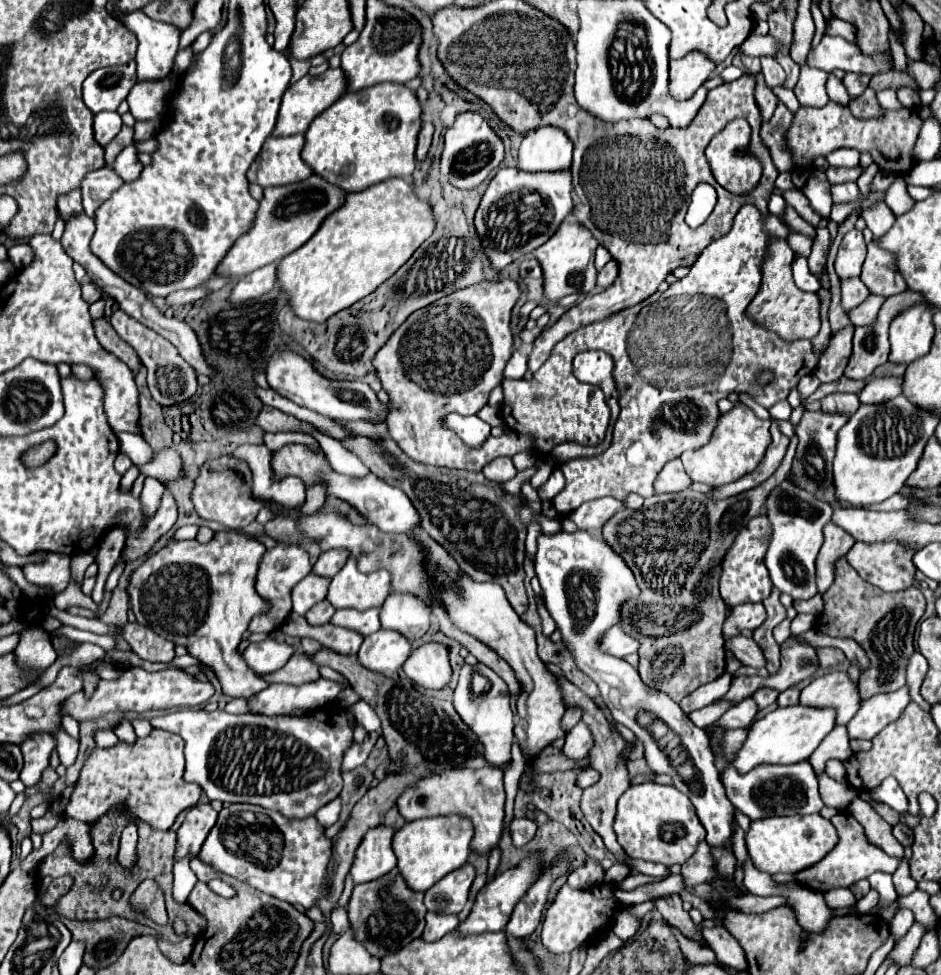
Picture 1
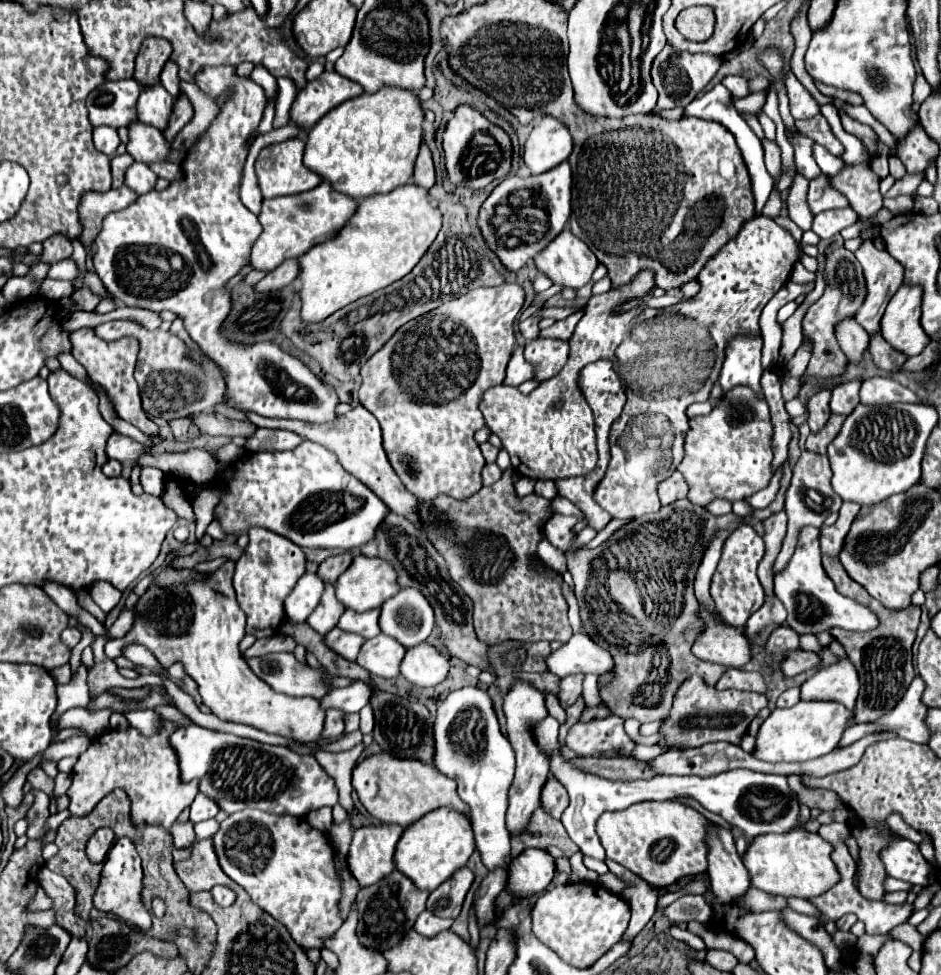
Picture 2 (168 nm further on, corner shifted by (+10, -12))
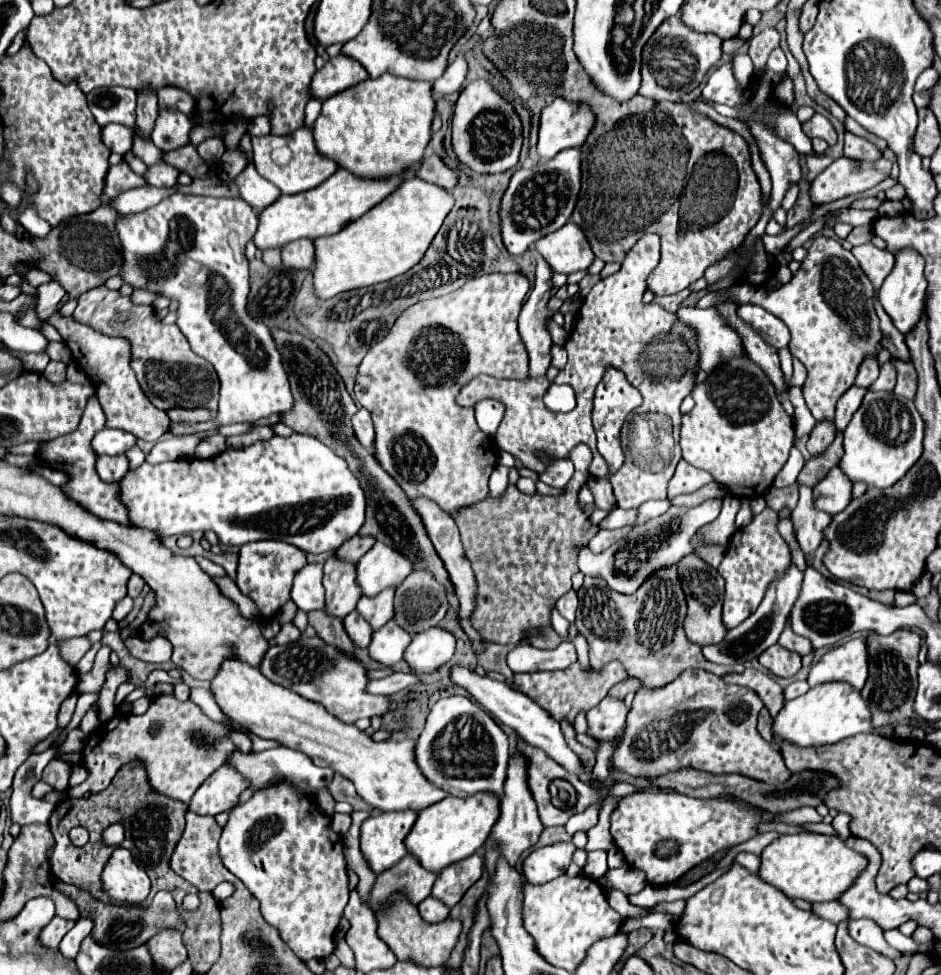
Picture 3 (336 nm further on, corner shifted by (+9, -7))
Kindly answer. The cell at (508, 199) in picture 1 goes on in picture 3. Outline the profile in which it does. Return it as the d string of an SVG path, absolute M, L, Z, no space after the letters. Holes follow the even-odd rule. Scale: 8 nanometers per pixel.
M563 149L553 159L535 165L533 169L519 169L511 177L509 189L501 201L501 229L503 241L511 255L523 255L537 239L561 229L577 203L581 189L581 151Z

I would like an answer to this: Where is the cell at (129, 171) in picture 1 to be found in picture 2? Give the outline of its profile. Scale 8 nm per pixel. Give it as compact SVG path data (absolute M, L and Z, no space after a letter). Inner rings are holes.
M134 162L124 174L124 184L136 194L150 192L154 188L154 182L156 182L156 174L146 164L140 162Z

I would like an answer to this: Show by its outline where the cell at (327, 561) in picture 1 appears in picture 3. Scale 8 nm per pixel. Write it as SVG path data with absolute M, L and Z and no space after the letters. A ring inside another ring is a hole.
M351 537L351 541L345 541L341 547L339 547L339 557L347 557L347 561L359 561L371 547L375 545L375 539L373 537Z

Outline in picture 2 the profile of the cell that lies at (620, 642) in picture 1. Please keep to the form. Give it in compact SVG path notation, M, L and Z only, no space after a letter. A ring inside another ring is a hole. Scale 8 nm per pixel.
M584 630L576 632L558 650L550 652L546 664L558 676L588 674L588 672L600 676L604 672L614 670L612 654L606 654L606 650L596 642L592 642L592 638Z

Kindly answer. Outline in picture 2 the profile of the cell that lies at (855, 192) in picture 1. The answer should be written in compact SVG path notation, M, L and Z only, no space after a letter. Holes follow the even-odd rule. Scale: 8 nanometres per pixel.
M834 208L834 210L826 210L826 212L816 214L812 230L820 238L832 238L840 230L844 230L846 226L854 224L856 220L858 220L858 214L854 210L850 210L850 208Z

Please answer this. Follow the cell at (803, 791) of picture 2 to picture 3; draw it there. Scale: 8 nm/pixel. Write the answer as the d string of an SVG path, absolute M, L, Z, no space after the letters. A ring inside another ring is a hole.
M685 669L675 681L663 685L659 689L641 687L635 693L633 707L627 715L625 729L619 735L617 749L611 757L611 769L623 771L633 777L653 779L667 775L669 771L677 771L683 767L707 771L707 773L739 773L753 777L765 783L783 783L791 775L783 765L781 753L767 743L757 731L757 715L763 707L759 695L747 687L727 685L721 677L711 675L703 669Z

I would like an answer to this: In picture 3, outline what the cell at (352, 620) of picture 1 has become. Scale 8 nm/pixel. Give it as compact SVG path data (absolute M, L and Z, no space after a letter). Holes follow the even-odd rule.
M387 587L375 597L363 595L357 603L359 615L365 617L373 629L381 629L387 621L393 619L393 595L395 587Z

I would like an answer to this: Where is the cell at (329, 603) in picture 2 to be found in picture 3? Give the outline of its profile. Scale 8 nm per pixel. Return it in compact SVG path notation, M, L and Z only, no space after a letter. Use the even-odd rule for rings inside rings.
M335 553L325 561L323 585L327 591L325 611L333 617L347 617L361 597L361 587L357 583L355 563L337 557Z

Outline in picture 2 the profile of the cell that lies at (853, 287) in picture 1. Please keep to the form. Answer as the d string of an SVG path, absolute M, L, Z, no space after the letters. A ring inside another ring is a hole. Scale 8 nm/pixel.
M848 316L834 326L834 334L836 334L836 340L838 340L842 352L848 356L848 360L858 362L866 350L868 332L862 330L862 326L856 322L856 318Z

